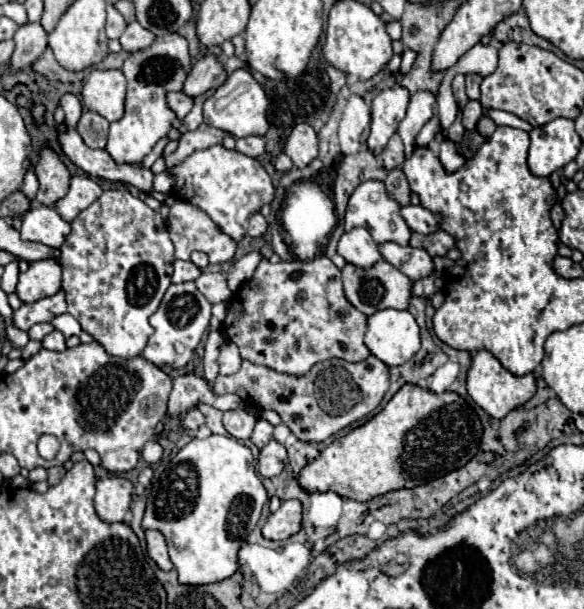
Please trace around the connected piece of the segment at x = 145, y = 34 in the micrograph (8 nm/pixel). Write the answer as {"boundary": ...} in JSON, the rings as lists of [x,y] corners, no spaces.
{"boundary":[[[131,22],[125,28],[125,32],[123,32],[123,36],[119,40],[121,40],[123,50],[137,52],[137,50],[143,50],[143,48],[149,48],[153,44],[153,40],[155,40],[155,34],[145,30],[139,22]]]}

